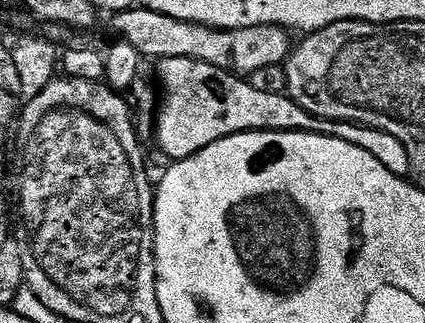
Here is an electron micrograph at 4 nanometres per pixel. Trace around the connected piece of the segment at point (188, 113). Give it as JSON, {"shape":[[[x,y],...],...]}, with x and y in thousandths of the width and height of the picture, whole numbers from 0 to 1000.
{"shape":[[[391,180],[376,195],[379,266],[388,276],[388,294],[376,294],[374,337],[365,353],[365,440],[379,449],[384,474],[398,495],[445,489],[459,471],[506,446],[506,433],[532,427],[546,415],[584,415],[588,402],[694,402],[701,415],[748,415],[751,421],[779,421],[788,433],[816,433],[816,446],[835,446],[854,458],[854,471],[873,471],[911,533],[929,545],[953,551],[962,533],[958,495],[958,458],[929,433],[911,409],[875,402],[868,390],[838,390],[833,378],[781,378],[774,365],[739,365],[704,322],[694,322],[668,288],[640,291],[638,285],[600,285],[591,260],[574,238],[539,229],[532,217],[506,211],[496,198],[478,198],[468,186],[440,186],[438,180]]]}

